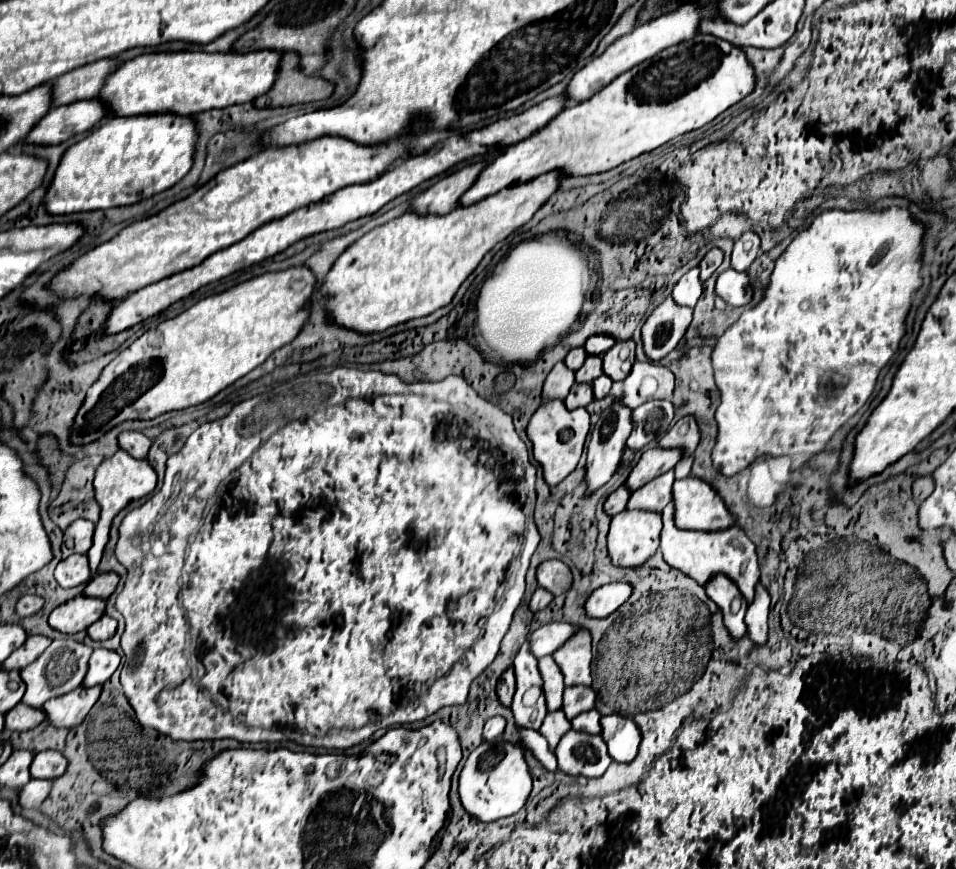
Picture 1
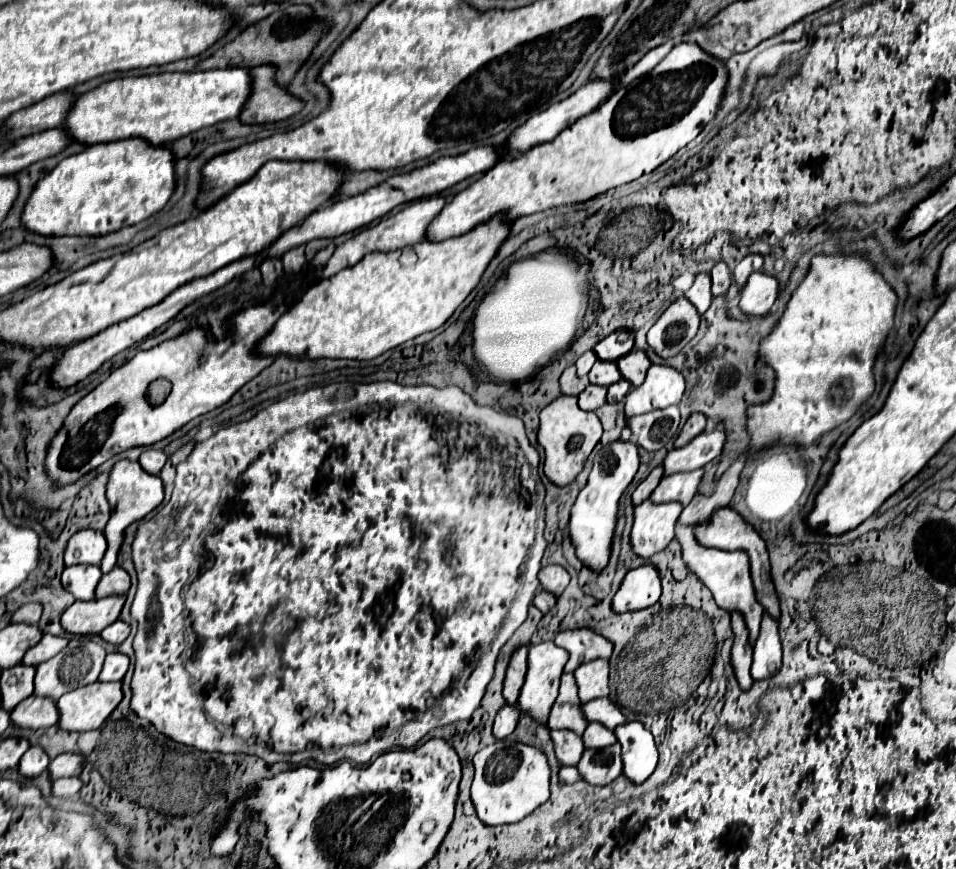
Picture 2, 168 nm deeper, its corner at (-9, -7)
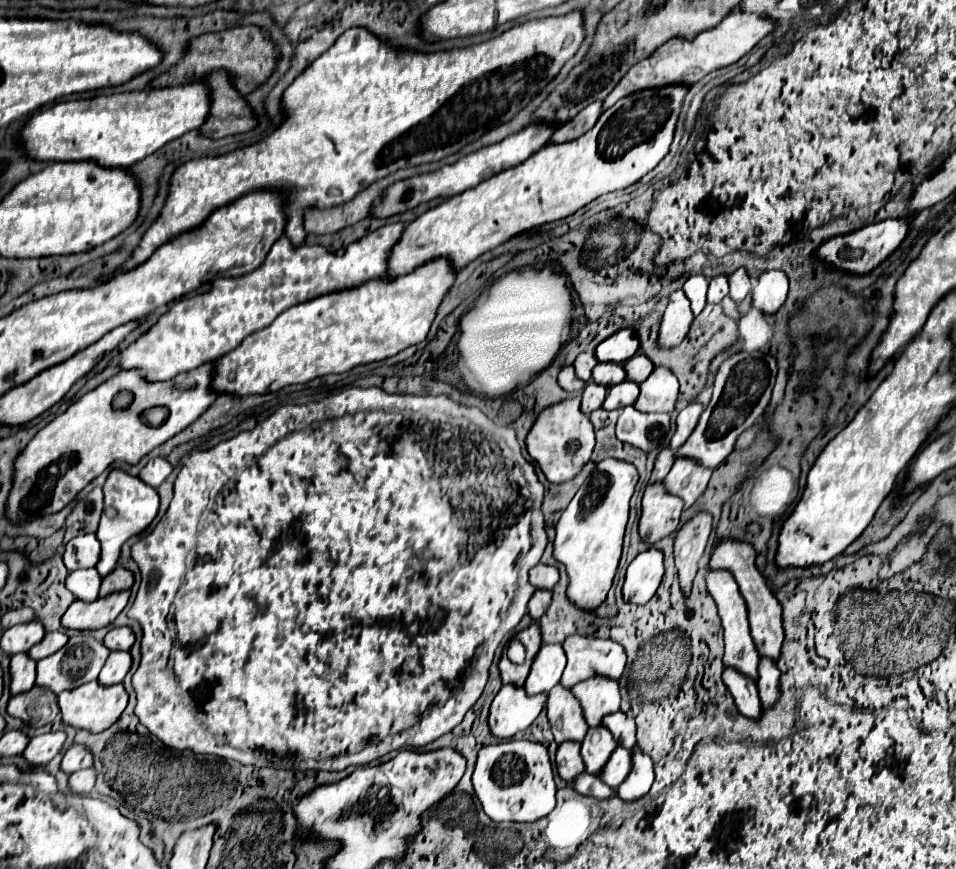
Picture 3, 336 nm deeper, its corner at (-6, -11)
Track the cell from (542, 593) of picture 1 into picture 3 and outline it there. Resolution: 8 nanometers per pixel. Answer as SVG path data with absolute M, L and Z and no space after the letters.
M538 590L538 592L530 598L530 602L528 602L528 614L530 614L534 620L538 620L538 618L548 610L550 602L552 602L552 592L550 592L550 590Z

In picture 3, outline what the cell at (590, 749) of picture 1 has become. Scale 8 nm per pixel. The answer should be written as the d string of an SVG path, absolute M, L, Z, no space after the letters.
M618 746L612 752L608 764L604 766L604 772L600 774L600 780L604 780L610 788L618 788L624 782L624 778L628 776L630 766L632 766L630 764L630 750L626 750L624 746Z

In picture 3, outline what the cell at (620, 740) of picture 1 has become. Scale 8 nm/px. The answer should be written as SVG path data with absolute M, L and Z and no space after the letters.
M638 746L632 748L632 770L626 780L618 786L618 796L622 800L636 800L644 796L654 782L654 764L648 754L644 754Z

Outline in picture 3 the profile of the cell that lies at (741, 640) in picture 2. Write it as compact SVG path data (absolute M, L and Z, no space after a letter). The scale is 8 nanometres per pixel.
M726 668L722 678L730 694L734 696L738 710L748 718L758 718L762 712L762 706L760 706L756 682L748 680L748 676L740 676L740 672L732 672L732 668Z

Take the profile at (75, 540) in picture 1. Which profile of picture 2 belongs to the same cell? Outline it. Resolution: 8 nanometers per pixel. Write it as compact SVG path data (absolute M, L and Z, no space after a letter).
M87 530L69 538L65 548L65 566L73 564L99 564L105 554L107 542L103 532Z

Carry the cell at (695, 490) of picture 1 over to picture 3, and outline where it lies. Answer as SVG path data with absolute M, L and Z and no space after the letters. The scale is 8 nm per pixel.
M718 538L710 556L710 568L724 568L730 570L740 586L740 592L746 600L748 606L748 618L750 618L750 632L754 638L754 644L760 652L760 656L768 656L772 660L778 660L780 656L780 646L784 640L784 630L782 630L782 608L778 598L774 596L772 588L768 586L766 578L760 574L756 568L756 550L750 542L740 542L732 538Z

